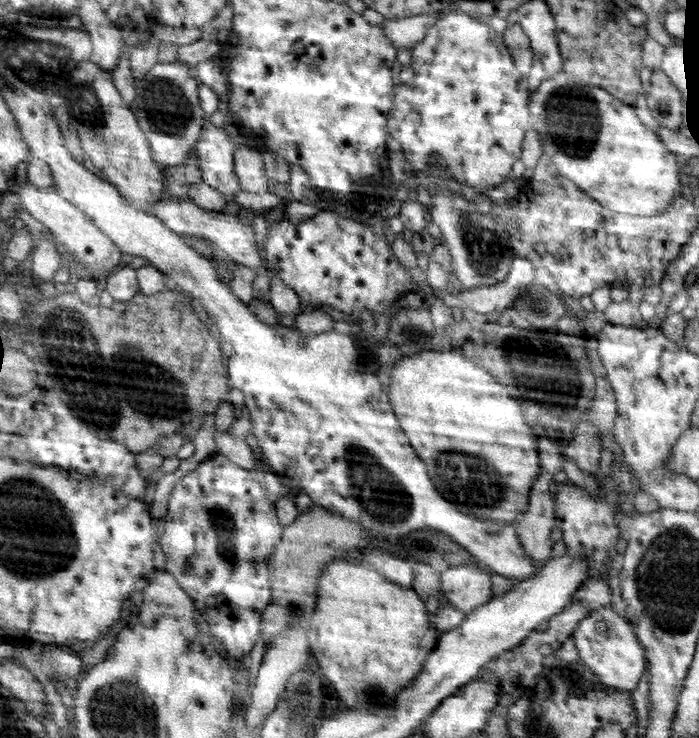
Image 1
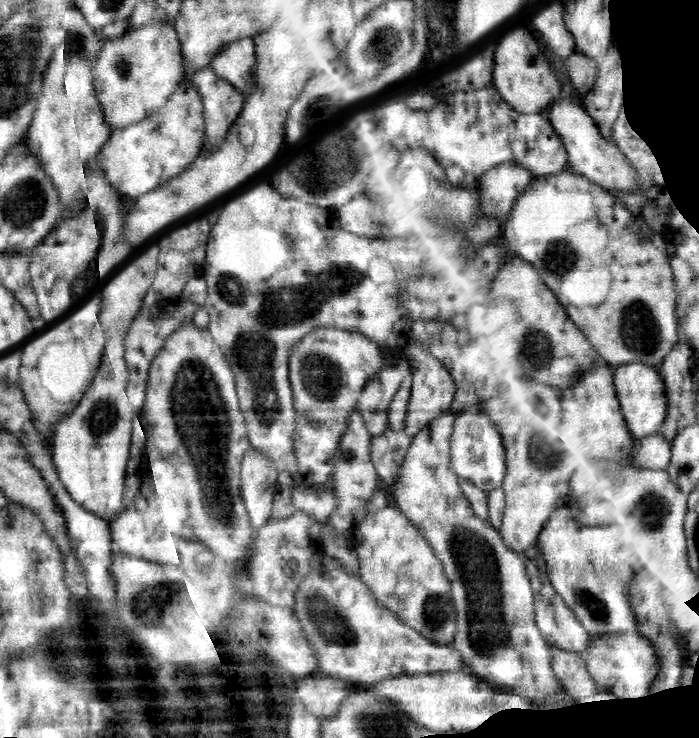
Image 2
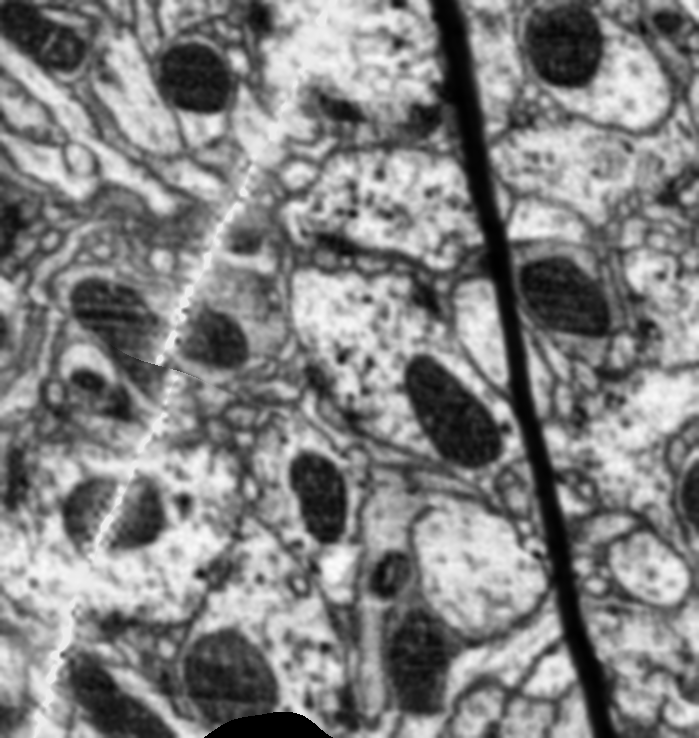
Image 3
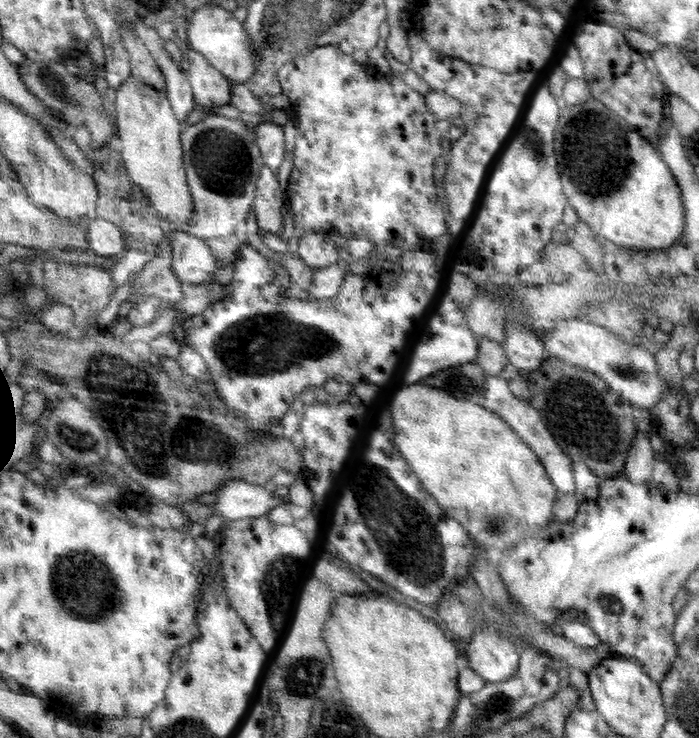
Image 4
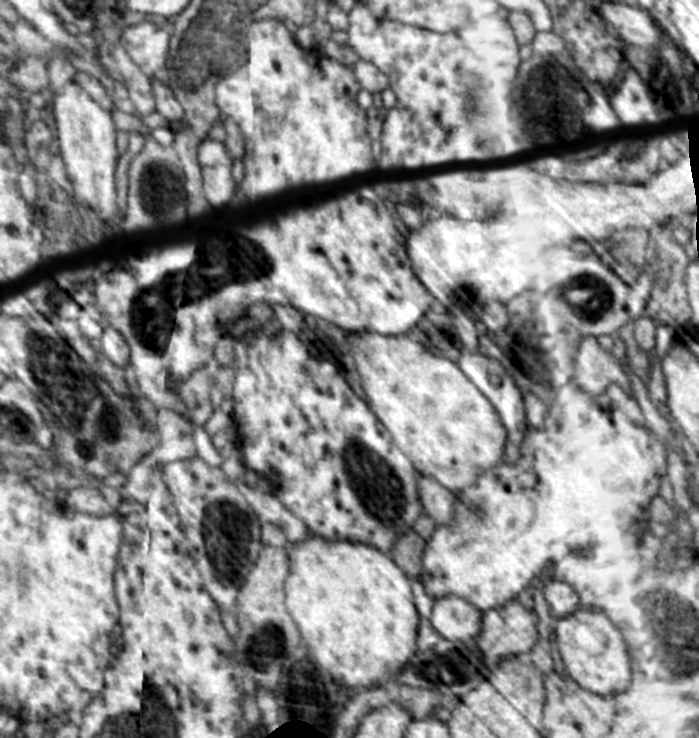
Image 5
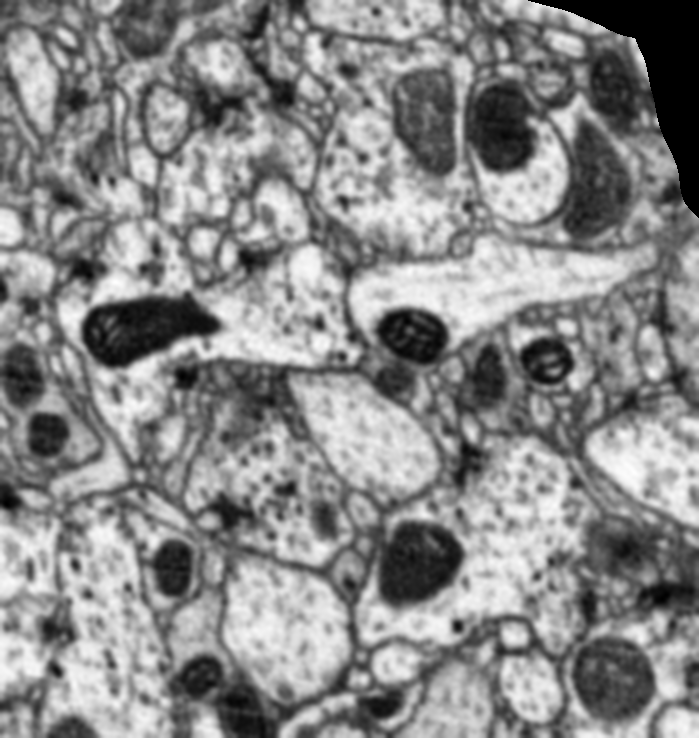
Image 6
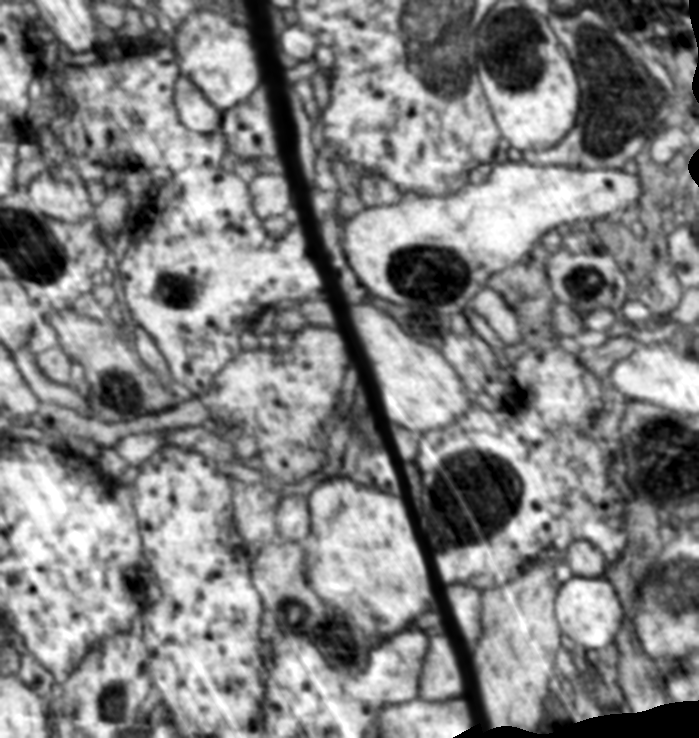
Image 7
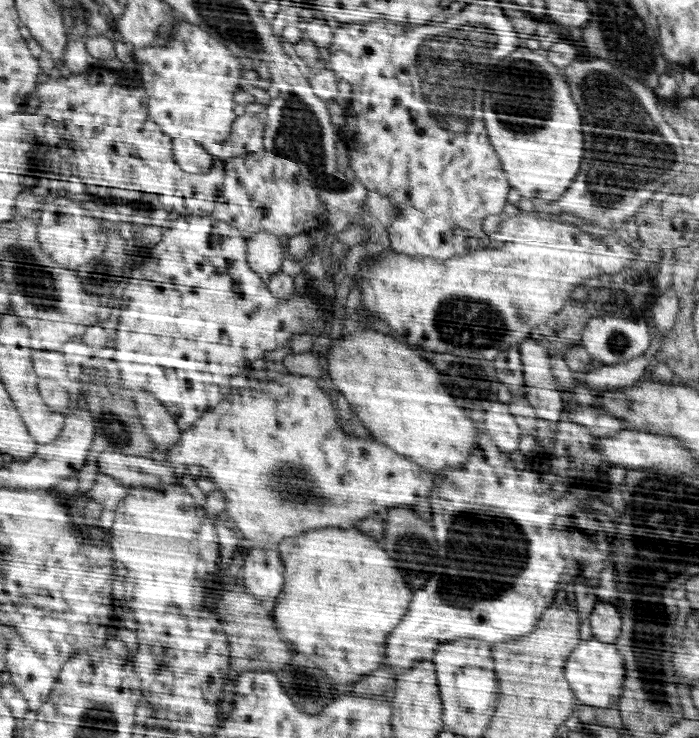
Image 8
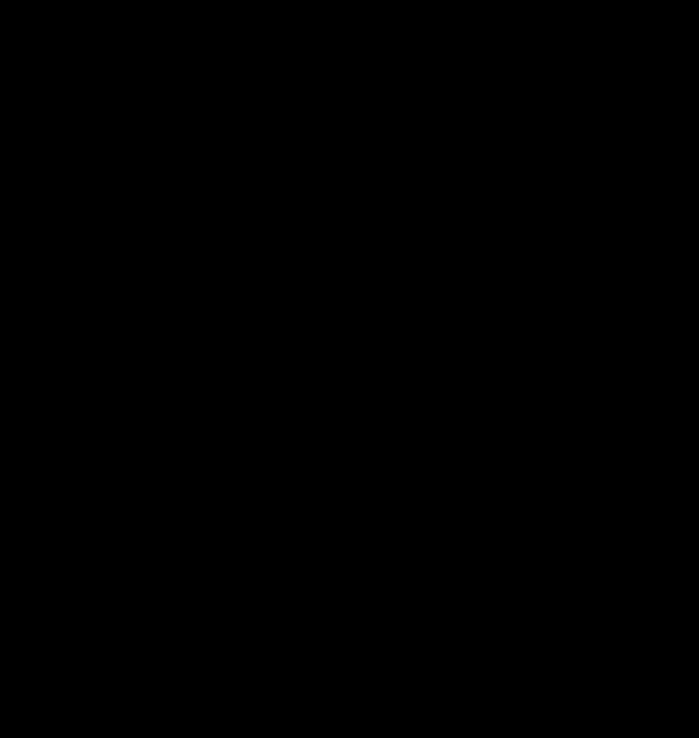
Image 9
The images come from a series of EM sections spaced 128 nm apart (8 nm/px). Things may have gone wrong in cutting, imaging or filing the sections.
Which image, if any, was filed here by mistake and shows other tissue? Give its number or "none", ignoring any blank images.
2

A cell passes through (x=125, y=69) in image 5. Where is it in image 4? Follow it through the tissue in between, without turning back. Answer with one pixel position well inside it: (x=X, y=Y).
(x=213, y=90)

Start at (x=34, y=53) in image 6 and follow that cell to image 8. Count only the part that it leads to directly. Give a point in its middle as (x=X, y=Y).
(x=42, y=16)

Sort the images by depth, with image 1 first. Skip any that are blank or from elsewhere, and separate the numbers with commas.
1, 3, 4, 5, 6, 7, 8

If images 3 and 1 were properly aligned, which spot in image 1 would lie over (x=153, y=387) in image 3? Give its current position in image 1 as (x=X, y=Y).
(x=75, y=395)

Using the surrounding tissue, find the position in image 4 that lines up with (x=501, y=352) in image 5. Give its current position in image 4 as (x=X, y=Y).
(x=541, y=404)

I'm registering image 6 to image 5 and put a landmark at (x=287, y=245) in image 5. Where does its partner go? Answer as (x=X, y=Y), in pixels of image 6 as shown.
(x=245, y=306)

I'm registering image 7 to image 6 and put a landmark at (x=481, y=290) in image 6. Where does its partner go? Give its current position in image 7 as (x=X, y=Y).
(x=503, y=221)

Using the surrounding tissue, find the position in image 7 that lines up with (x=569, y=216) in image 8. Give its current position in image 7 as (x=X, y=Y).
(x=562, y=161)

